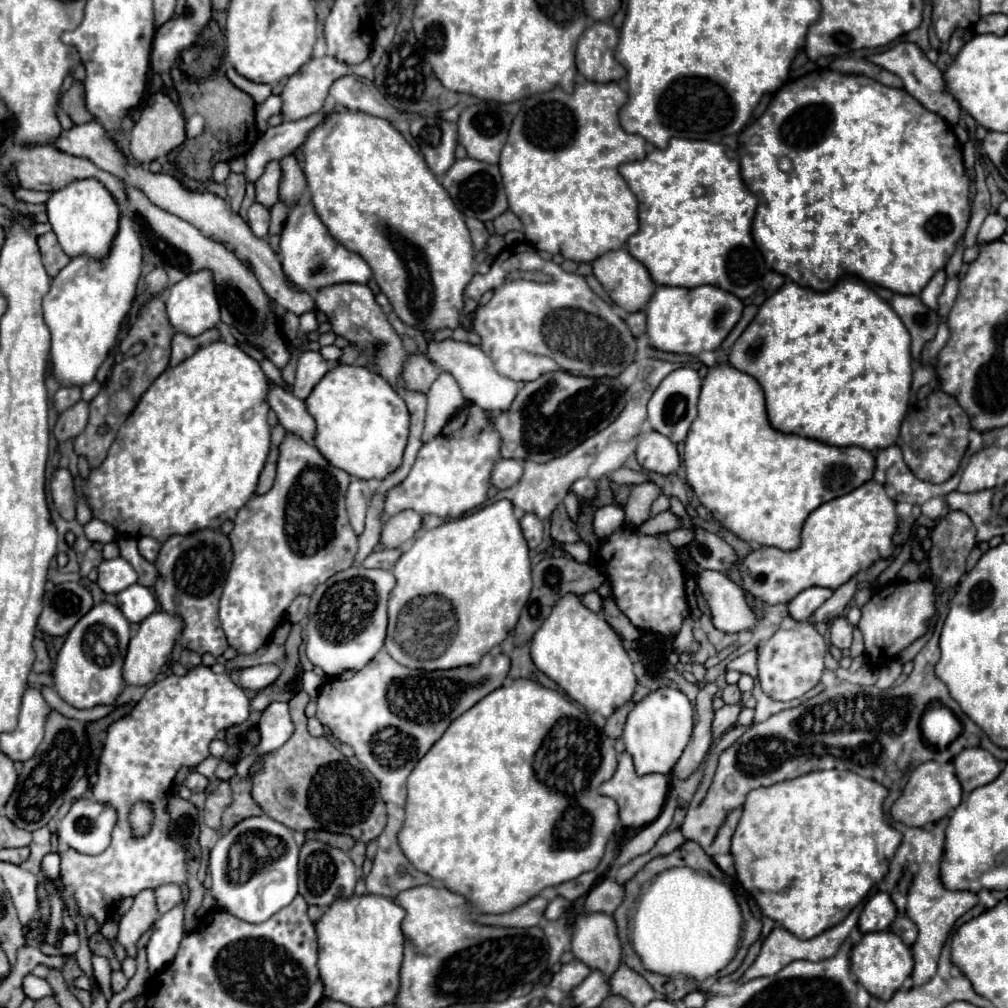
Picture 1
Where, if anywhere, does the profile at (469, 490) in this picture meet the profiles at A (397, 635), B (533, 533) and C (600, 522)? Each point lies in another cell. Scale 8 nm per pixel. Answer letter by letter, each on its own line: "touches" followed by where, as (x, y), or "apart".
A: touches (468, 512)
B: apart
C: apart

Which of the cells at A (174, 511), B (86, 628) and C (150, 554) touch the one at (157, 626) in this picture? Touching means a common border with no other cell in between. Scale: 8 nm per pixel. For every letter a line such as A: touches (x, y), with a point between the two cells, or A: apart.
A: apart
B: touches (121, 669)
C: apart

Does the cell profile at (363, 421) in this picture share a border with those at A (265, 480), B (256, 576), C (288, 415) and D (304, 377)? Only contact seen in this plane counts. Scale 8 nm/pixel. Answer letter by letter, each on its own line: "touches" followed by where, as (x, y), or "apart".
A: apart
B: touches (329, 461)
C: touches (313, 419)
D: touches (317, 382)

